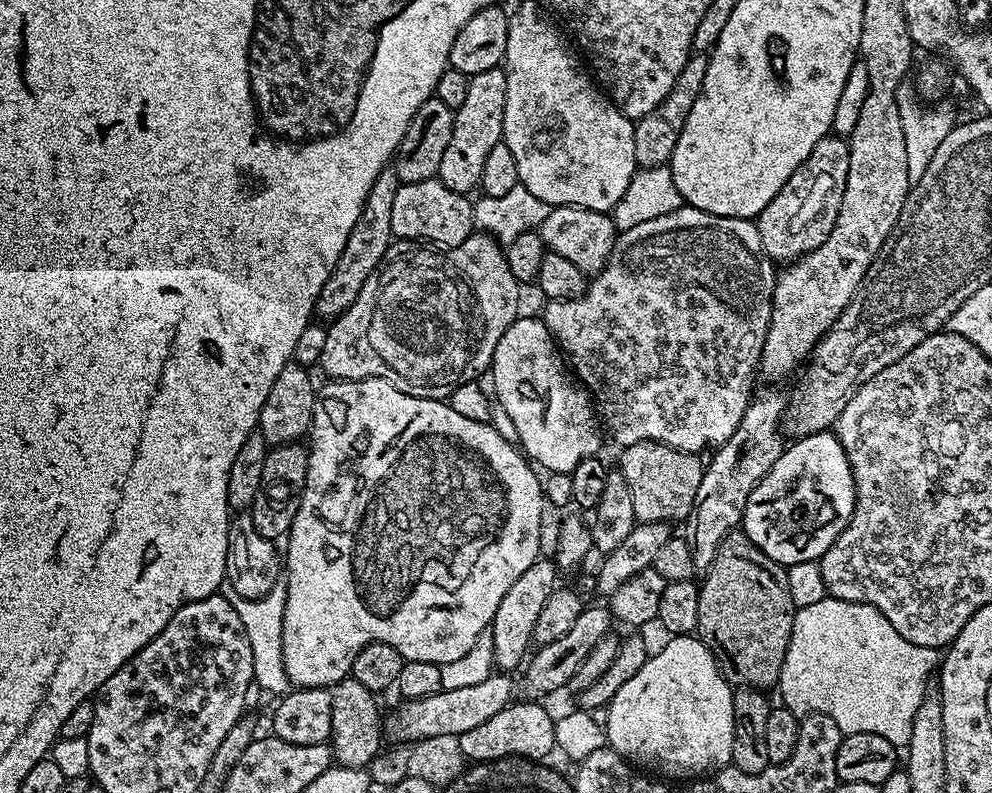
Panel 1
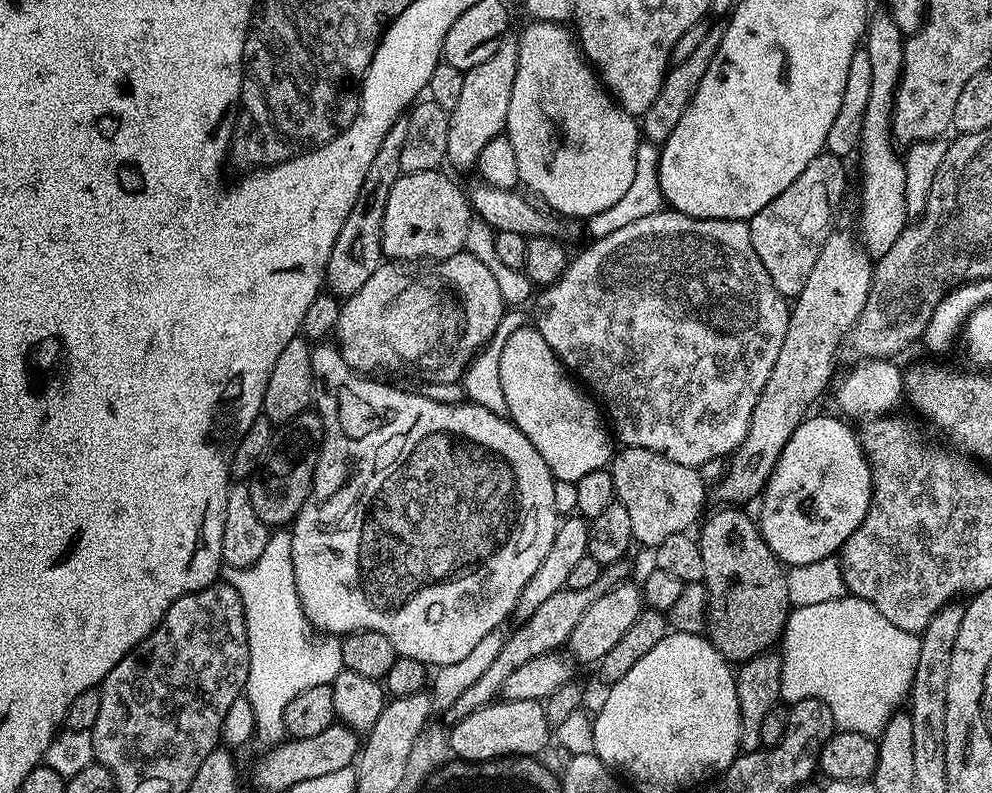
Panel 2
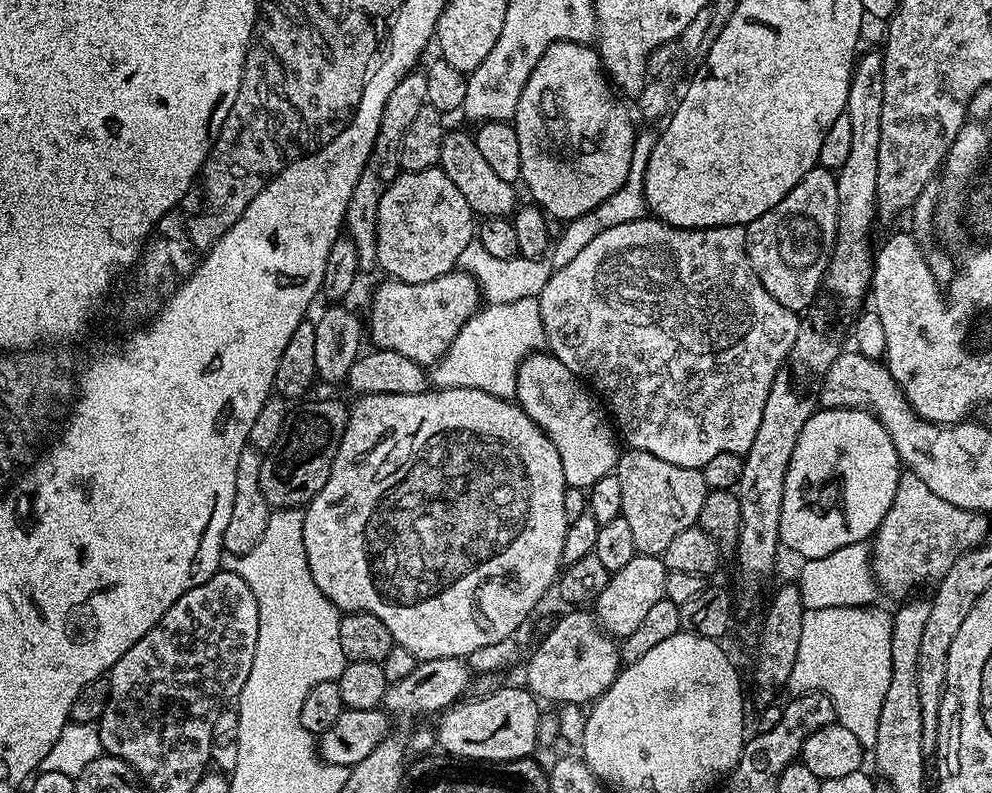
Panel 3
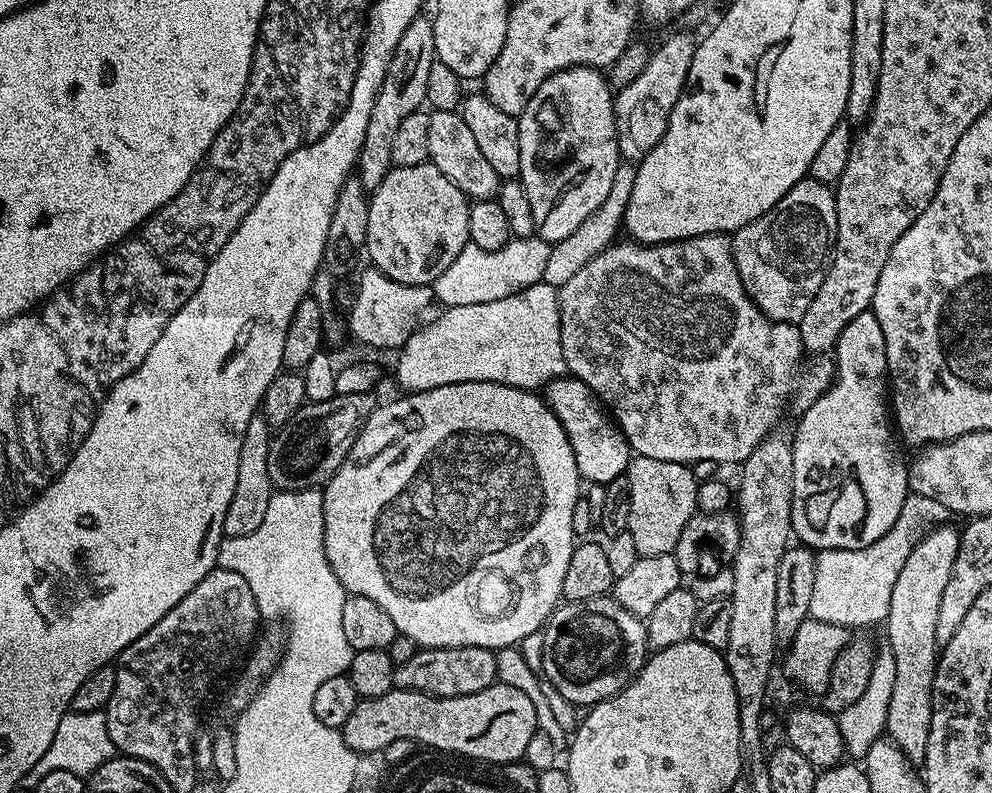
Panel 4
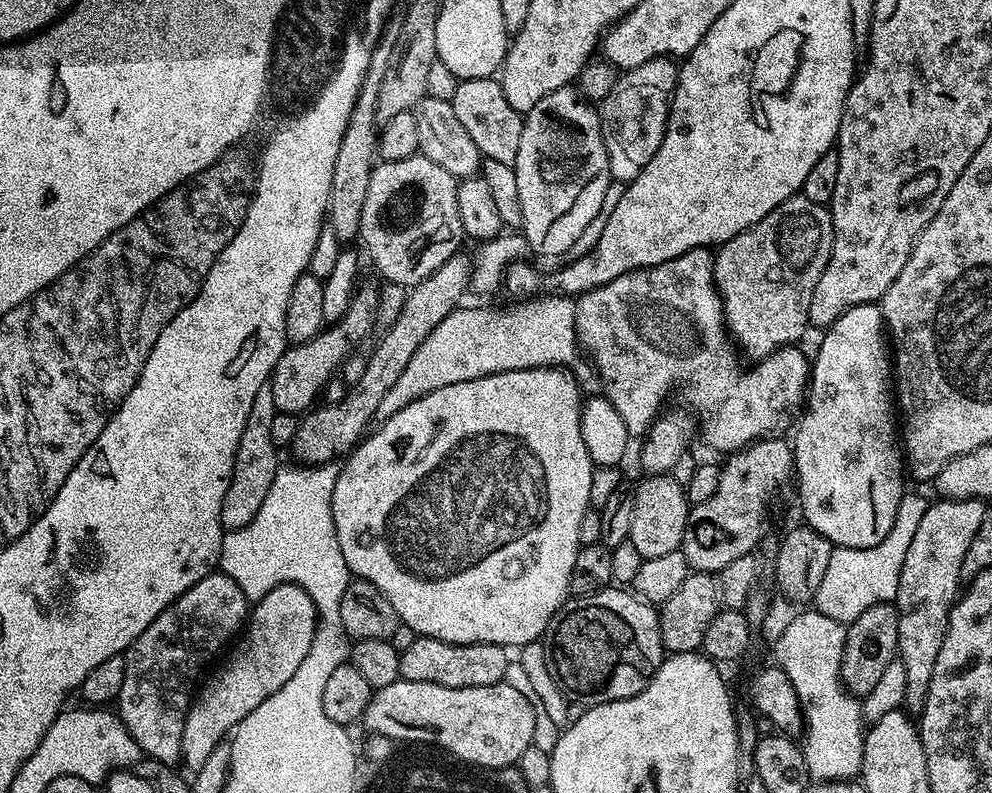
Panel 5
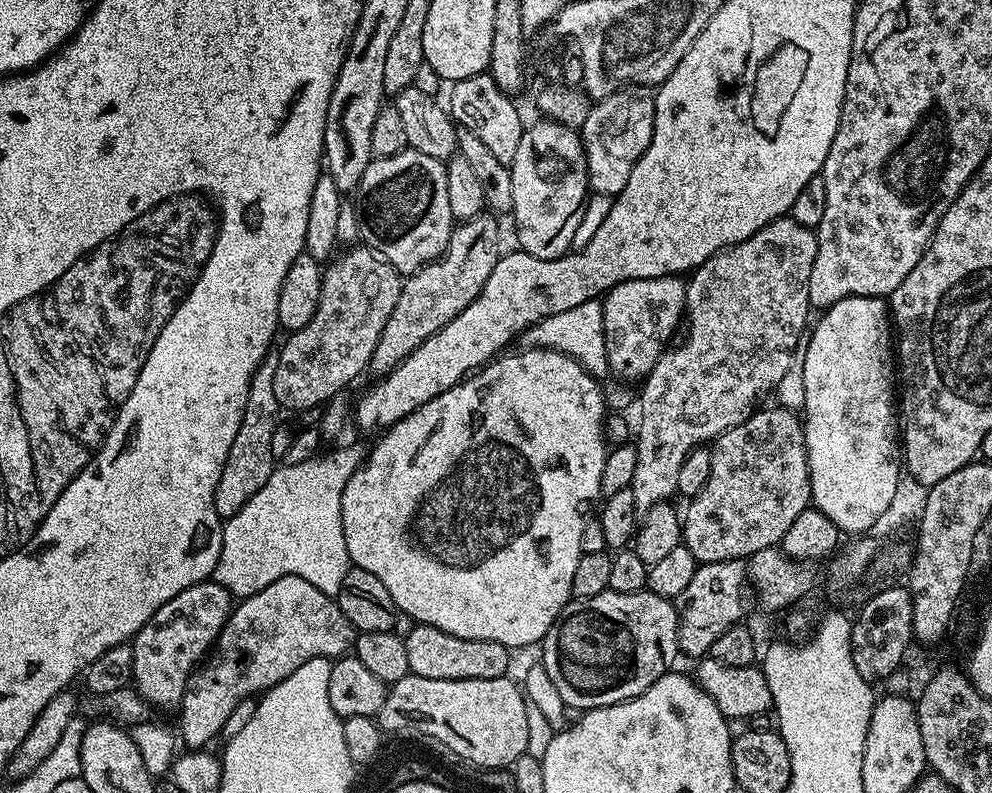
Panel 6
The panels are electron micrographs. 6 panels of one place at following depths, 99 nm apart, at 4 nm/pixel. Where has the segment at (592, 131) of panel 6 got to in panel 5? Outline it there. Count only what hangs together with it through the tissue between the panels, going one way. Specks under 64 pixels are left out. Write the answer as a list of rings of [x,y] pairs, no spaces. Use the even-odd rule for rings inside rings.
[[[669,57],[651,59],[642,66],[627,69],[615,82],[613,90],[600,104],[600,127],[613,181],[629,184],[657,153],[665,136],[669,106],[676,88],[679,67]]]

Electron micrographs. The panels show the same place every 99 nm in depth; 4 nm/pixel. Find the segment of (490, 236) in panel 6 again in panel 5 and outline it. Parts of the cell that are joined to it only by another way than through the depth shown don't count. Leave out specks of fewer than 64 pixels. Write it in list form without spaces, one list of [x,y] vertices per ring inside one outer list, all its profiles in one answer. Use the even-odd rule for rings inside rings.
[[[464,255],[450,257],[445,264],[438,266],[438,270],[434,270],[434,274],[430,274],[430,278],[426,278],[409,291],[412,293],[405,298],[396,321],[385,330],[384,337],[377,342],[364,373],[356,380],[356,385],[353,388],[351,385],[338,402],[321,403],[301,419],[305,420],[297,426],[296,433],[292,436],[292,456],[297,465],[333,463],[337,458],[347,457],[364,439],[373,423],[375,410],[381,404],[382,398],[389,393],[390,386],[401,377],[402,370],[409,365],[414,352],[430,332],[463,301],[460,299],[463,298],[464,291],[469,291],[473,257]]]

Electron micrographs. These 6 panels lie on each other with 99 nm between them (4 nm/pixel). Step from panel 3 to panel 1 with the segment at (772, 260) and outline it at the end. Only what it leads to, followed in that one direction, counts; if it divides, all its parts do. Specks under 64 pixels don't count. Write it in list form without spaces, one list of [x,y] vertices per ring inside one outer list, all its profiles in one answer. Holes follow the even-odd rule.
[[[835,134],[823,136],[818,146],[810,150],[810,158],[806,158],[806,162],[802,162],[800,168],[790,174],[790,182],[786,182],[786,186],[774,194],[770,206],[766,206],[755,221],[769,260],[795,262],[826,242],[836,224],[842,194],[846,194],[846,174],[850,174],[847,139]]]

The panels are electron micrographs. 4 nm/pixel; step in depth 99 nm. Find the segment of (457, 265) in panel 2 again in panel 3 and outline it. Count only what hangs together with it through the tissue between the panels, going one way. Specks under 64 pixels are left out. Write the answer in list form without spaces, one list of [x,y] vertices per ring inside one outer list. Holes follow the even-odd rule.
[[[461,270],[447,272],[442,278],[434,278],[421,284],[407,284],[401,280],[385,279],[385,284],[376,288],[372,296],[372,313],[366,316],[366,332],[372,335],[372,344],[377,348],[389,348],[398,354],[406,354],[415,364],[432,366],[443,358],[458,332],[482,304],[482,295],[474,277]]]

